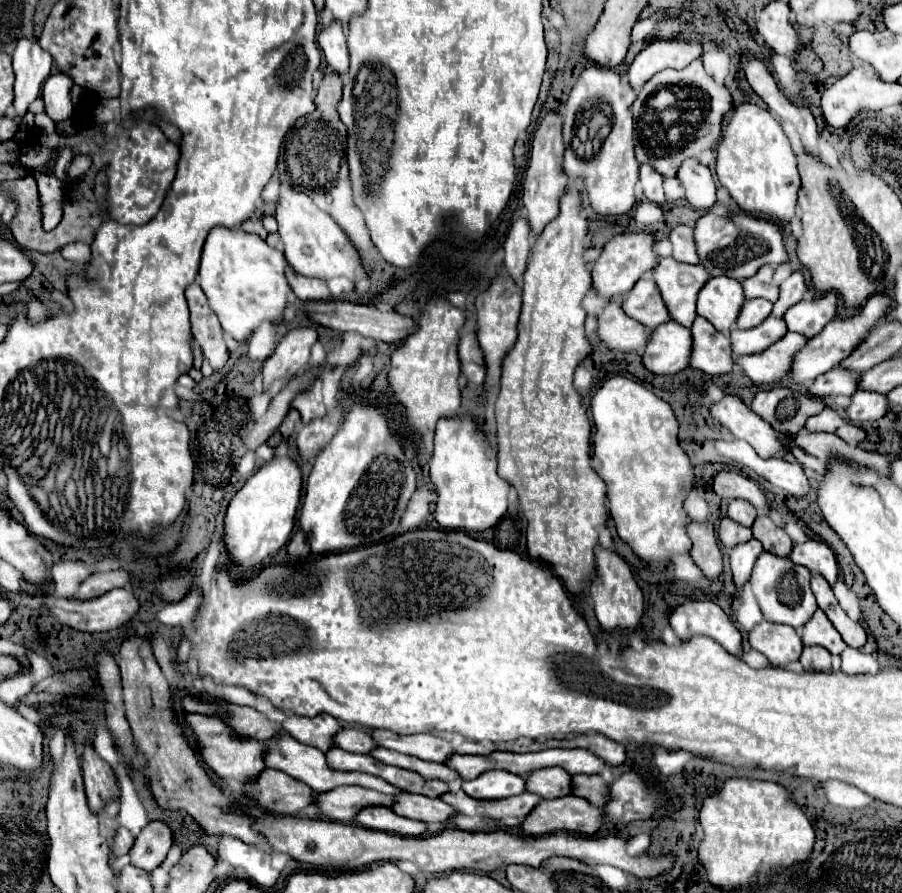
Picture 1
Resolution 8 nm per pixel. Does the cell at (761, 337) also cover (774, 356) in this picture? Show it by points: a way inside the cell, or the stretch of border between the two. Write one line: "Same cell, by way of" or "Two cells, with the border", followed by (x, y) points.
Two cells, with the border (734, 357), (759, 354), (761, 351), (772, 346), (774, 342), (778, 342), (789, 331)

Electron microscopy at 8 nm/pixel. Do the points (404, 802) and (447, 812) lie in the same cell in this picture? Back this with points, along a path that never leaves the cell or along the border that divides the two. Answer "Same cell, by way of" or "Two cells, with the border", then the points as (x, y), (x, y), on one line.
Same cell, by way of (426, 812)

